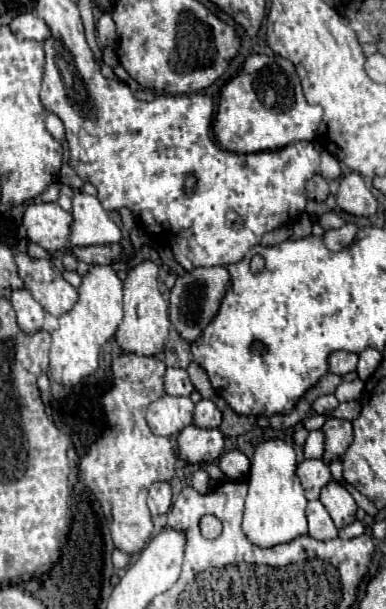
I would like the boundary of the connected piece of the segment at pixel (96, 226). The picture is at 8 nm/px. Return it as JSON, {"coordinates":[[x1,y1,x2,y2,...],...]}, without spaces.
{"coordinates":[[73,190,73,246,115,244,121,240,121,228,109,220,101,202,81,190]]}

